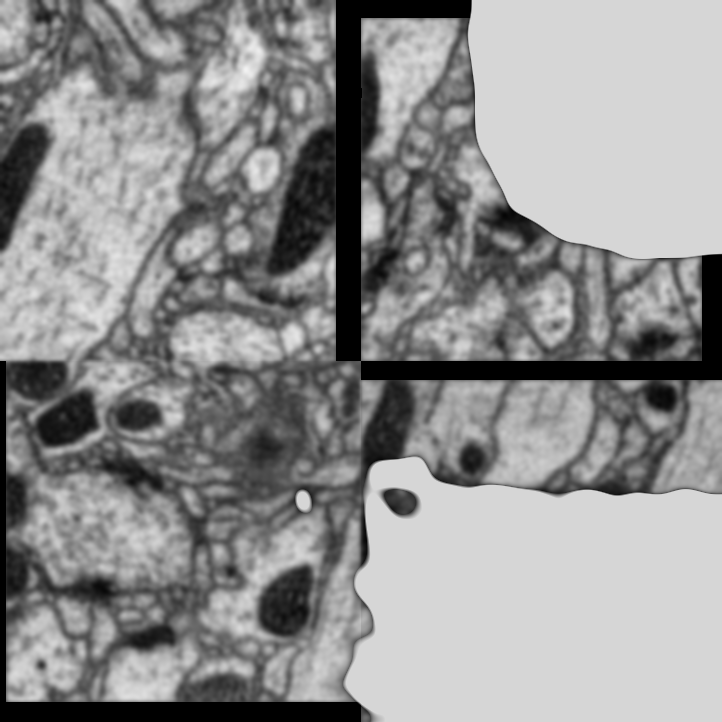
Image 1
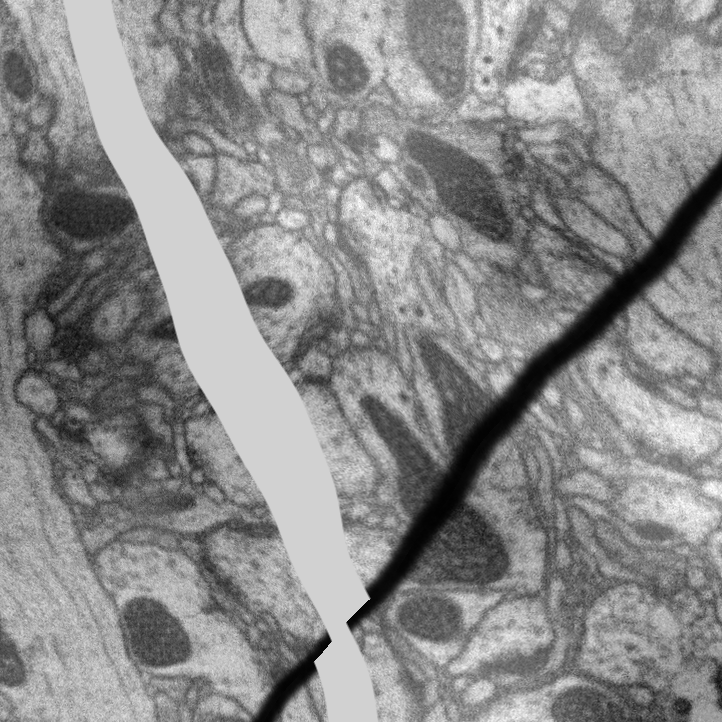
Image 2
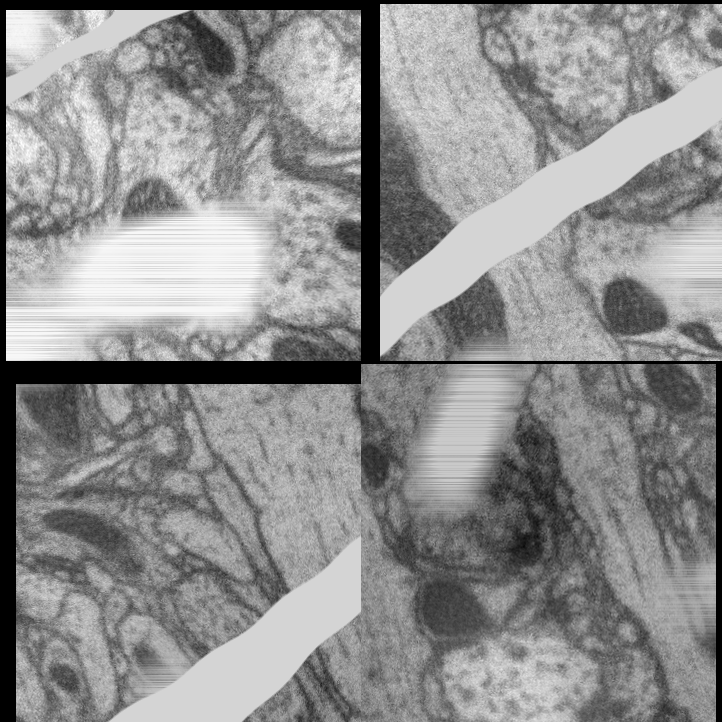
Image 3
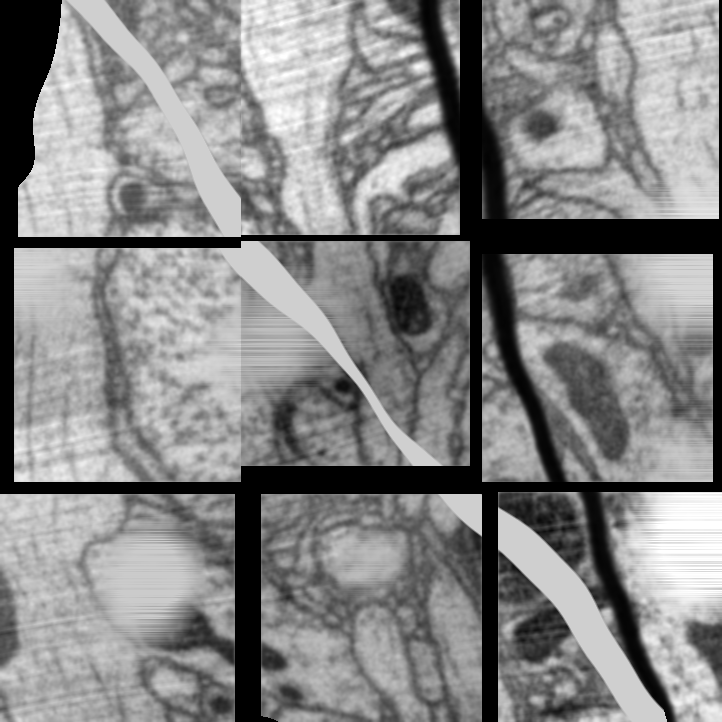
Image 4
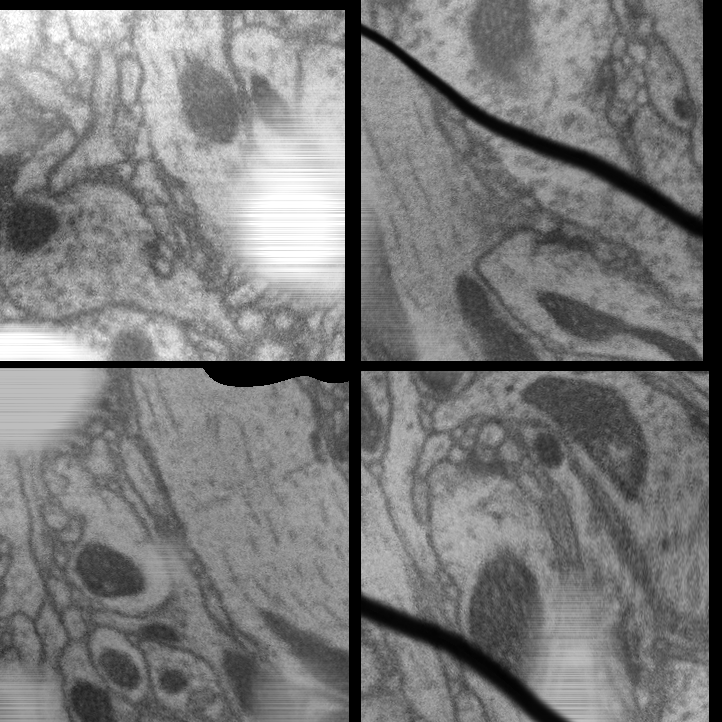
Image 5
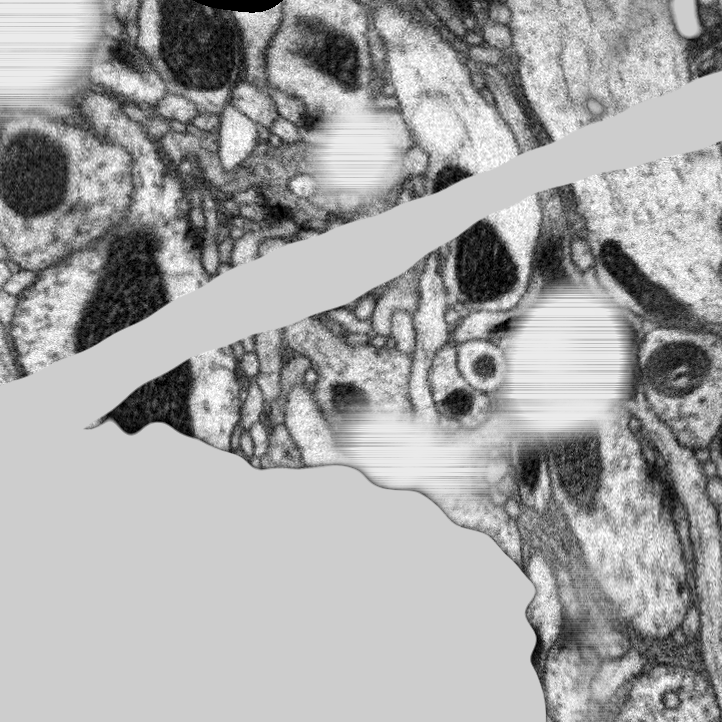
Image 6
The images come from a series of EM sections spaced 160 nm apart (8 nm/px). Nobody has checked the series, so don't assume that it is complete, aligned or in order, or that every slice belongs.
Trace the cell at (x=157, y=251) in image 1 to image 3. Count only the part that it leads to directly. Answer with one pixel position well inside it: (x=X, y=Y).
(x=223, y=490)

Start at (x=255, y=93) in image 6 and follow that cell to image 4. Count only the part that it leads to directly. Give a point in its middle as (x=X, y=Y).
(x=384, y=52)

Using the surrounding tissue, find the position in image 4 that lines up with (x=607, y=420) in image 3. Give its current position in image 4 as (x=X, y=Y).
(x=314, y=72)

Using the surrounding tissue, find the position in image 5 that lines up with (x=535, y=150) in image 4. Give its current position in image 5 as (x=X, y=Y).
(x=119, y=594)

